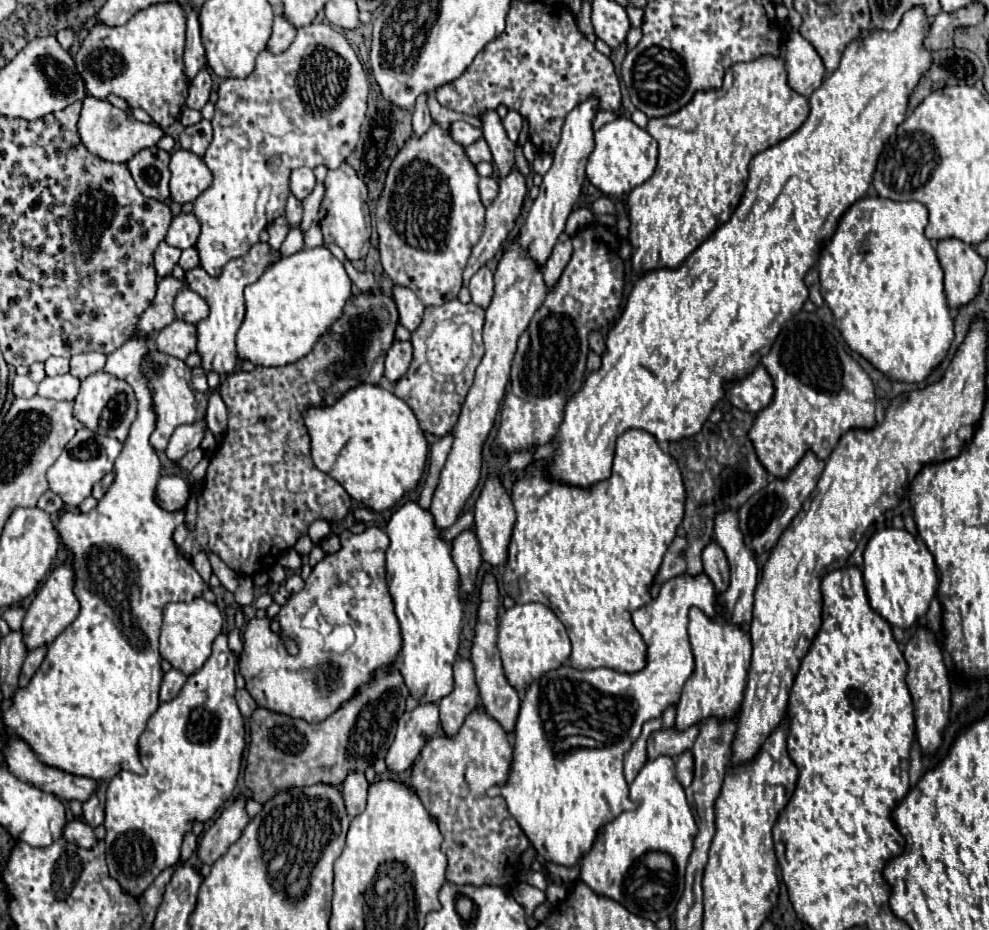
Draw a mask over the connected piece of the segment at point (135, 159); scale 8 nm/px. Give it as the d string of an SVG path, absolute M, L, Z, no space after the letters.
M152 146L152 148L144 148L138 154L134 154L126 162L126 166L128 166L138 190L144 196L166 202L170 198L168 162L170 162L170 154L158 146Z

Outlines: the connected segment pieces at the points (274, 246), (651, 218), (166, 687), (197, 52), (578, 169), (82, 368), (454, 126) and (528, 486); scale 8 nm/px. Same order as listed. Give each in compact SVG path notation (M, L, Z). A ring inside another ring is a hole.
M280 216L280 218L276 218L270 226L268 226L268 234L270 234L270 238L268 238L268 246L270 246L270 250L272 252L276 252L278 248L280 248L280 244L284 242L284 238L286 238L286 234L288 234L288 224L286 224L286 218L284 216Z
M766 54L766 56L760 56L752 62L738 62L734 66L730 66L730 70L726 70L724 74L724 84L716 90L700 90L694 94L694 98L684 106L680 108L678 112L674 114L668 114L668 116L662 116L662 118L650 118L648 126L646 126L646 132L658 142L658 164L656 164L656 170L654 174L640 186L636 186L630 196L628 196L628 216L630 216L630 244L632 244L632 266L634 270L640 274L644 272L644 268L652 268L652 264L682 264L684 262L684 256L688 256L688 252L694 252L716 228L720 228L720 224L728 222L732 212L736 210L740 198L742 198L742 192L746 188L746 180L748 180L748 164L750 160L770 148L770 146L776 146L778 142L782 142L784 138L788 138L792 132L796 132L800 128L800 124L808 118L808 100L794 92L790 86L788 86L788 76L786 76L786 66L784 66L784 58L782 56L772 56L772 54Z
M170 670L164 674L164 680L162 680L162 686L160 686L160 702L168 702L172 698L178 696L178 692L182 690L186 682L186 676L180 672L180 670Z
M194 10L188 16L188 32L186 32L186 52L184 52L184 74L186 74L186 78L192 80L204 66L206 66L206 56L204 56L204 46L200 40L198 12Z
M590 96L588 100L580 102L568 116L562 128L562 138L554 150L554 162L552 168L544 174L542 186L540 186L540 194L534 200L530 214L522 226L522 236L520 236L520 244L522 248L528 252L528 256L532 256L532 260L536 260L540 266L544 266L544 262L548 260L558 236L564 230L566 218L572 212L582 184L584 184L584 168L588 162L588 156L594 150L594 130L592 130L592 120L598 112L598 98Z
M100 352L78 354L78 356L72 356L72 360L70 360L70 374L80 378L80 380L84 380L90 374L102 370L104 364L106 364L106 356L100 354Z
M452 122L450 124L450 134L456 142L462 146L470 146L482 138L482 130L476 126L470 126L468 122Z
M626 430L616 440L610 478L588 488L550 478L544 460L532 462L524 470L524 476L514 480L512 502L516 508L516 524L502 574L504 590L516 604L542 602L556 612L572 640L570 664L574 668L588 670L606 666L616 672L638 672L644 668L646 644L630 616L652 600L650 586L682 522L684 498L682 474L676 460L662 452L656 438L646 430Z

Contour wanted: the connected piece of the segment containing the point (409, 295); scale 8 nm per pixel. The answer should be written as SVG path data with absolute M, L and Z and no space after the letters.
M400 284L392 286L392 296L400 314L400 324L406 326L410 332L414 332L422 320L424 304L420 304L418 296L410 288L400 286Z

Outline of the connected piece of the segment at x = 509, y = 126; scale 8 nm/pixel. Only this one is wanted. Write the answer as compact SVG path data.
M508 110L508 114L506 114L506 118L502 120L502 124L504 124L510 140L516 142L516 140L518 140L518 134L520 134L520 130L522 130L522 116L520 116L516 110Z

